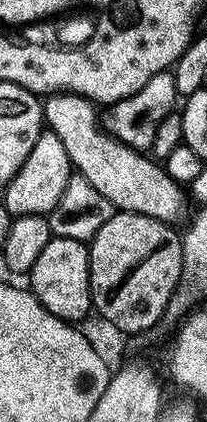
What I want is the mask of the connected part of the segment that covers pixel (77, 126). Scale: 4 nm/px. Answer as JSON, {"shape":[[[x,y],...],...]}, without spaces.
{"shape":[[[53,93],[43,100],[43,104],[47,130],[66,145],[66,153],[78,174],[112,203],[116,211],[142,213],[163,223],[177,222],[176,218],[184,211],[185,188],[175,183],[155,158],[109,135],[102,126],[101,116],[100,119],[96,116],[97,104],[71,93]]]}

